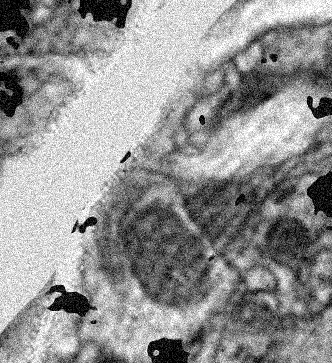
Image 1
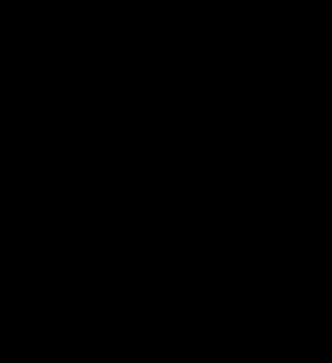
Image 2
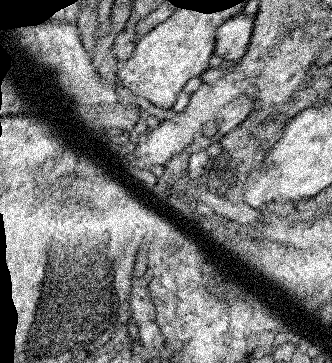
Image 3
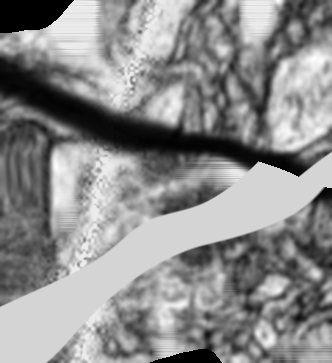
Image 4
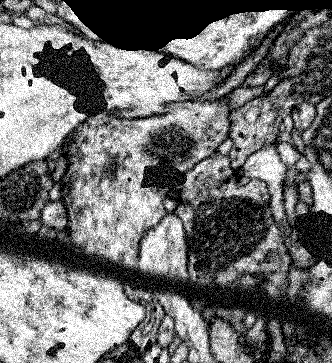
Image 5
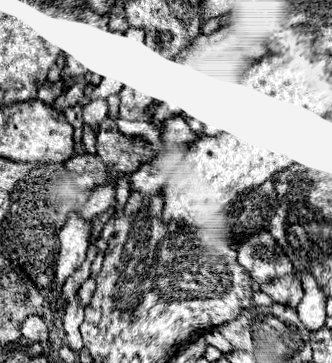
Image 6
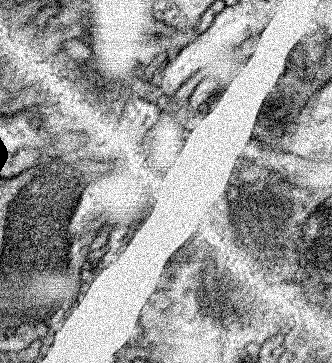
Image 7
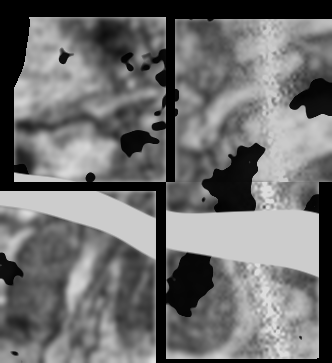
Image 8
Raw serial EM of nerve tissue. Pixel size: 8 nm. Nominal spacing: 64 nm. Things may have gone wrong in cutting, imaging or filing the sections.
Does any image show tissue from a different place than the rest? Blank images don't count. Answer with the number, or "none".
5

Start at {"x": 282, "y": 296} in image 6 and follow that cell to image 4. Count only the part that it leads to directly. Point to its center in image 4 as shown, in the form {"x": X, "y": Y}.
{"x": 276, "y": 284}

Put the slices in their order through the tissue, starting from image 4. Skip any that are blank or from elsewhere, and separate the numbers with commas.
4, 3, 7, 1, 8, 6

